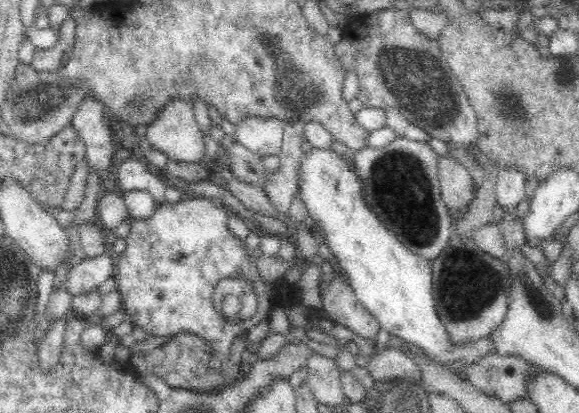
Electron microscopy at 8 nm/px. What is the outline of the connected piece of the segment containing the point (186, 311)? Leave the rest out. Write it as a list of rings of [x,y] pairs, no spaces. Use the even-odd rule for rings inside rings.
[[[183,193],[181,195],[181,200],[178,200],[175,203],[159,203],[159,208],[157,208],[157,214],[151,218],[151,220],[147,220],[147,222],[133,222],[133,230],[131,230],[131,234],[129,234],[129,238],[126,239],[127,247],[125,252],[120,255],[119,258],[119,266],[117,266],[117,278],[115,278],[115,286],[116,291],[119,292],[119,295],[122,299],[122,308],[123,313],[126,315],[127,320],[131,322],[133,326],[139,326],[139,328],[143,328],[147,334],[151,337],[156,336],[167,336],[167,337],[176,337],[181,333],[189,333],[192,335],[197,335],[203,338],[203,340],[207,341],[211,348],[213,348],[213,358],[209,361],[209,371],[211,370],[220,370],[222,365],[226,362],[226,357],[230,354],[230,350],[232,349],[232,343],[241,335],[247,333],[247,331],[259,322],[263,322],[263,320],[267,320],[270,317],[271,310],[275,308],[275,306],[280,306],[284,310],[289,310],[293,305],[301,305],[300,297],[299,297],[299,288],[298,284],[289,285],[285,278],[280,278],[283,282],[286,282],[287,286],[283,289],[283,284],[281,282],[277,282],[277,280],[273,280],[273,282],[265,282],[263,278],[261,278],[261,274],[259,274],[259,268],[257,268],[257,258],[253,258],[253,252],[249,250],[249,246],[247,246],[246,240],[241,240],[241,238],[237,238],[231,230],[229,230],[229,217],[227,214],[227,204],[223,203],[223,200],[219,200],[219,198],[213,198],[213,196],[203,196],[203,195],[192,195],[188,193]],[[234,277],[242,277],[243,279],[247,279],[253,283],[254,290],[258,297],[258,309],[256,313],[249,319],[244,321],[237,321],[236,319],[226,318],[222,312],[217,312],[215,310],[215,302],[212,300],[212,296],[214,293],[214,289],[217,284],[223,279],[229,279]]]

